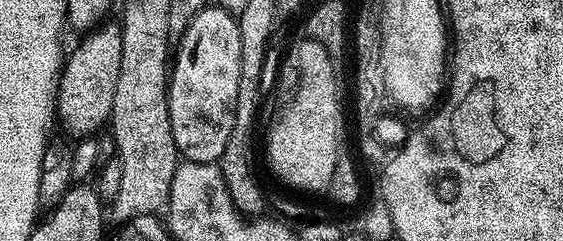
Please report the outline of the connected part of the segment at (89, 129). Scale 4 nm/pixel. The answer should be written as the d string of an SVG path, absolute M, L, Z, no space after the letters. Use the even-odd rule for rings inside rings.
M103 21L94 29L86 32L75 48L70 48L59 76L59 98L57 100L57 115L67 122L69 130L75 137L91 137L96 134L99 126L106 124L113 109L113 93L117 93L117 77L121 74L121 33L122 26L118 22Z

